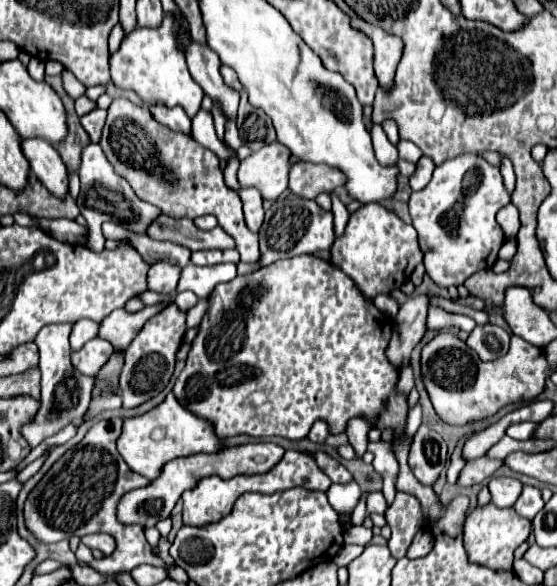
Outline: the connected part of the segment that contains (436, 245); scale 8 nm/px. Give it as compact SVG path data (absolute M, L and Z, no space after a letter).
M474 153L444 161L442 165L436 167L428 187L418 193L412 193L408 203L410 203L412 225L418 231L418 243L424 253L426 273L432 277L436 285L440 287L462 285L476 271L494 267L494 263L498 261L498 251L504 243L504 231L496 223L496 213L498 209L510 203L510 193L506 191L500 169L496 165L484 161L480 155Z

